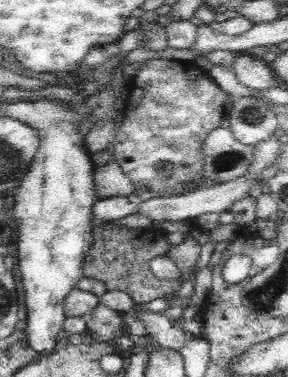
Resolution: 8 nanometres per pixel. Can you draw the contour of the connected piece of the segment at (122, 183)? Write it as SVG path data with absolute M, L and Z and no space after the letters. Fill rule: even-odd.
M112 159L105 166L96 167L93 176L96 195L99 199L116 196L131 196L135 190L121 167Z

